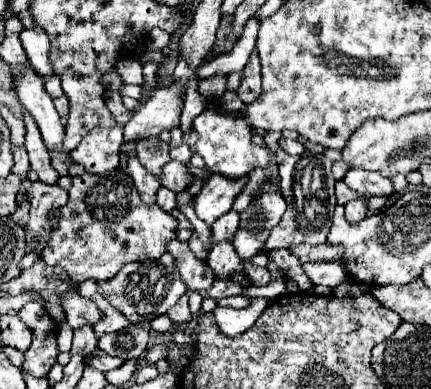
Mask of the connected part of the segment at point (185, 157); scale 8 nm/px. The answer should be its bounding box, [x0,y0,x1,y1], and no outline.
[170,144,192,164]

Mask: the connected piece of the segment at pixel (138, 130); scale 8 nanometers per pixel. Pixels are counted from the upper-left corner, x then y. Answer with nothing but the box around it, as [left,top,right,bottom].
[124,84,180,140]

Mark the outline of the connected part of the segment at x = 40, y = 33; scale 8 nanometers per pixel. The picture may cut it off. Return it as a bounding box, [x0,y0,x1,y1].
[20,26,52,76]

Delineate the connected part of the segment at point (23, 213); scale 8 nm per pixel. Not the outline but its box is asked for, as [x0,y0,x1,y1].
[10,202,30,228]

